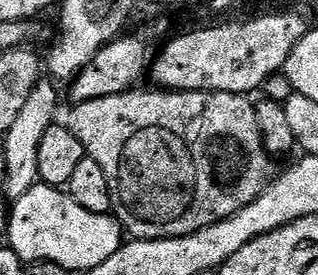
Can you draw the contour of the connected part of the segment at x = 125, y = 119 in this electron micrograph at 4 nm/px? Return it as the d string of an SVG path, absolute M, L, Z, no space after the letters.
M132 90L125 94L113 94L109 98L93 98L93 102L81 102L80 104L74 105L68 114L67 120L65 119L65 127L68 128L73 134L77 134L77 138L81 138L81 146L87 152L88 156L93 158L93 162L101 162L101 170L105 170L105 178L109 178L109 190L111 191L114 200L114 215L117 217L120 224L123 225L126 235L128 237L137 240L157 240L160 238L166 238L169 236L188 236L193 234L197 230L201 230L205 226L215 224L219 220L229 218L233 214L237 214L245 206L249 206L249 202L253 202L262 194L263 191L268 187L277 176L276 170L267 168L267 160L269 161L268 153L265 151L263 146L263 135L259 132L258 119L255 116L256 105L249 102L247 96L238 96L237 94L229 94L228 92L169 92L166 90L151 90L155 92L139 92L140 90Z

